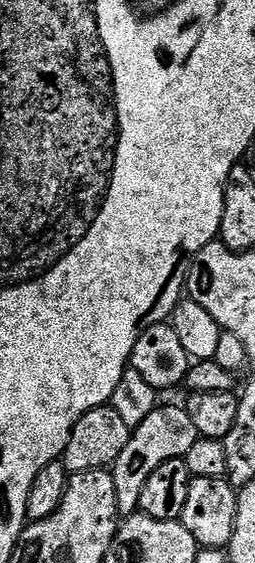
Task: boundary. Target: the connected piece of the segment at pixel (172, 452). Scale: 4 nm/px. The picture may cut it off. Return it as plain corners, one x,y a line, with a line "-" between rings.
158,405
141,425
131,431
123,453
119,453
119,457
113,462
111,470
115,481
118,512
125,517
134,514
141,502
143,485
147,485
147,477
151,477
151,473
155,473
155,469
163,465
163,461
184,459
198,437
195,424
185,412
184,406

